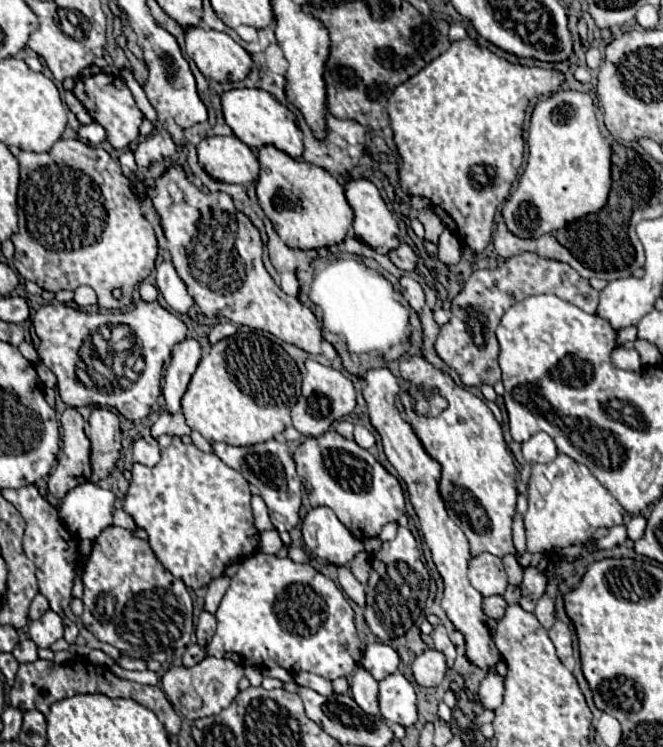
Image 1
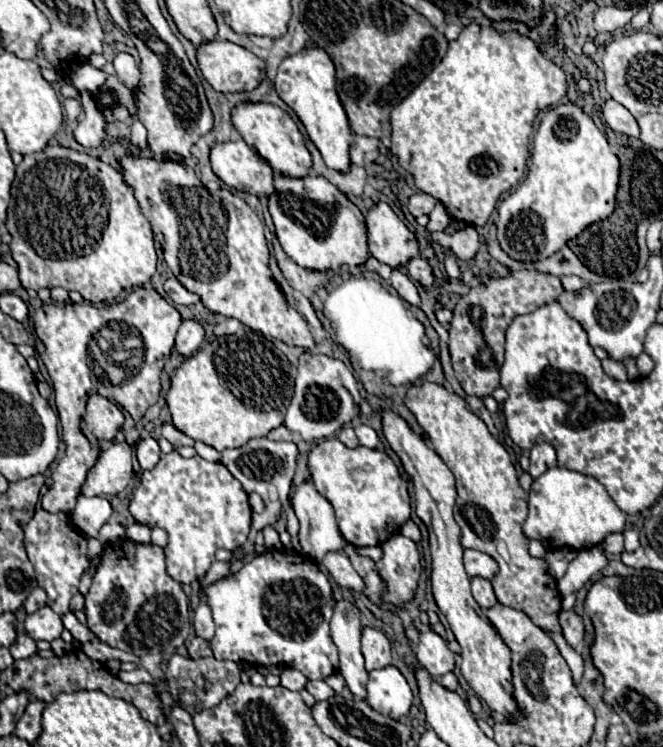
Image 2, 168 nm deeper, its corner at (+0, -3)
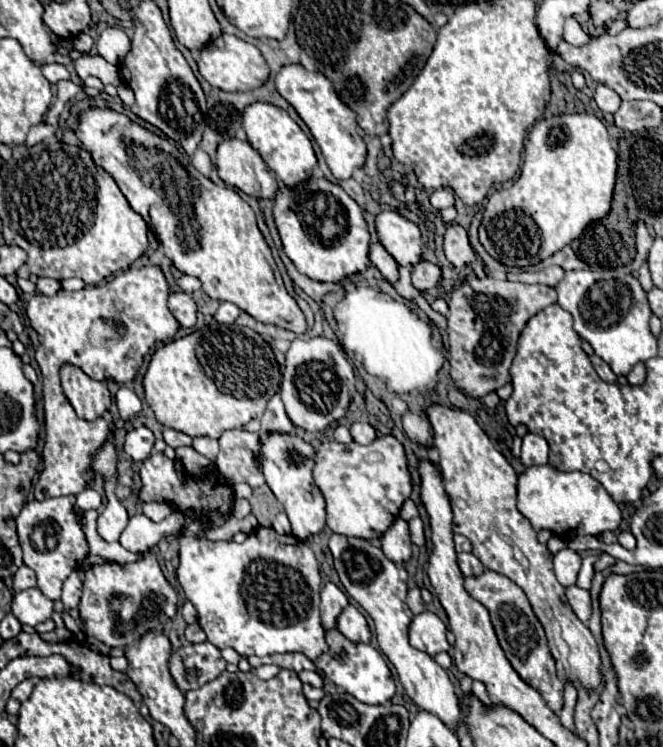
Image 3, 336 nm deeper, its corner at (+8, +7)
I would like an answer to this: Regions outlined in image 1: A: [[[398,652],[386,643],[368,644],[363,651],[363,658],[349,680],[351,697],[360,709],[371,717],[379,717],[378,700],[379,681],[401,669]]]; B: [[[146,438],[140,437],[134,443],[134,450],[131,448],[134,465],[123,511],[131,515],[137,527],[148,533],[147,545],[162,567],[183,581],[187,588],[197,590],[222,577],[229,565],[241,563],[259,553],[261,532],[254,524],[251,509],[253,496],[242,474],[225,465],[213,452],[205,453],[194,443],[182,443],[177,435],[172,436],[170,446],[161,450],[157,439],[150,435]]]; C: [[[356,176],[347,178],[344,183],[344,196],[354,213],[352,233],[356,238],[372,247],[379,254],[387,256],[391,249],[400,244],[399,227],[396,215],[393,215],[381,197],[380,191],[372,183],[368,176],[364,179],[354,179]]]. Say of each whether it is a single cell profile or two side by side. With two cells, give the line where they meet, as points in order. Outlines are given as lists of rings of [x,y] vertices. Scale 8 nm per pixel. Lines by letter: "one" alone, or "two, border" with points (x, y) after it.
A: two, border (360, 662), (368, 672), (378, 682)
B: two, border (161, 450), (159, 461), (152, 466), (145, 466), (140, 462), (134, 463)
C: one

